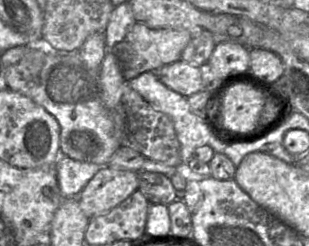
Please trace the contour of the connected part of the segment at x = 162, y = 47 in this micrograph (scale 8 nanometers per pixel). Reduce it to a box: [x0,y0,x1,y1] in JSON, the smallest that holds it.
[112,22,191,81]

